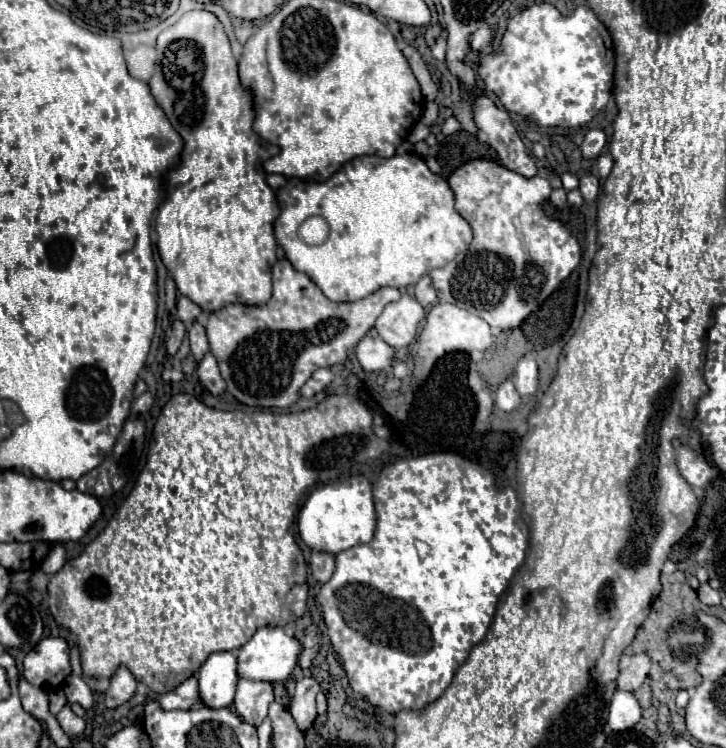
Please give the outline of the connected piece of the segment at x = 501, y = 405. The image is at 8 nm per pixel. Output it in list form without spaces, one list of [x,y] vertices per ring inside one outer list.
[[[505,380],[497,390],[495,390],[495,406],[503,412],[511,412],[521,404],[521,396],[517,394],[515,386],[511,380]]]

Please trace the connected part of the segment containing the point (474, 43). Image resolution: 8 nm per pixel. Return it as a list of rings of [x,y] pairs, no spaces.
[[[483,26],[483,28],[479,28],[475,34],[473,34],[473,38],[471,38],[471,48],[473,50],[481,50],[483,46],[487,46],[491,42],[491,30],[487,28],[487,26]]]

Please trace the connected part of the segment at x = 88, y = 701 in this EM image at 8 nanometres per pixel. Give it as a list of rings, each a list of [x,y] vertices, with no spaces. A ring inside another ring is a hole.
[[[71,673],[63,687],[69,702],[79,702],[86,711],[94,708],[93,694],[82,677]]]

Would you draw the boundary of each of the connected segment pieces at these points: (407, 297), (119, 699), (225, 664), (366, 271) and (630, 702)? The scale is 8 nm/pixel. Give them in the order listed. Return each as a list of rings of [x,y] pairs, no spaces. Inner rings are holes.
[[[403,294],[397,302],[385,306],[375,322],[375,330],[389,346],[407,348],[415,338],[423,316],[425,308],[411,294]]]
[[[121,666],[115,672],[115,676],[111,678],[109,690],[105,692],[105,706],[115,710],[117,706],[129,702],[133,698],[135,690],[137,690],[137,680],[133,678],[133,674],[125,666]]]
[[[231,652],[211,654],[197,670],[199,698],[207,708],[227,708],[237,688],[237,658]]]
[[[403,154],[403,156],[393,156],[393,158],[379,158],[379,156],[357,156],[349,162],[345,162],[327,182],[303,182],[297,178],[289,178],[285,186],[281,186],[277,190],[277,204],[279,204],[279,216],[273,224],[273,234],[277,238],[277,244],[285,250],[285,258],[293,264],[295,270],[305,272],[319,288],[321,292],[331,300],[331,302],[357,302],[369,294],[373,294],[375,290],[383,288],[383,286],[397,286],[397,288],[407,288],[409,284],[415,284],[417,278],[421,278],[421,274],[429,274],[433,268],[441,268],[447,262],[451,262],[459,252],[467,250],[469,242],[471,242],[471,226],[459,216],[459,212],[455,210],[455,196],[453,190],[449,188],[447,180],[433,174],[429,170],[429,166],[425,164],[425,160],[417,154]],[[309,216],[323,216],[331,228],[327,242],[319,244],[319,246],[309,246],[301,240],[299,236],[299,226],[305,218]]]
[[[617,690],[611,698],[609,706],[609,726],[615,732],[623,732],[633,728],[641,720],[641,706],[631,692]]]

